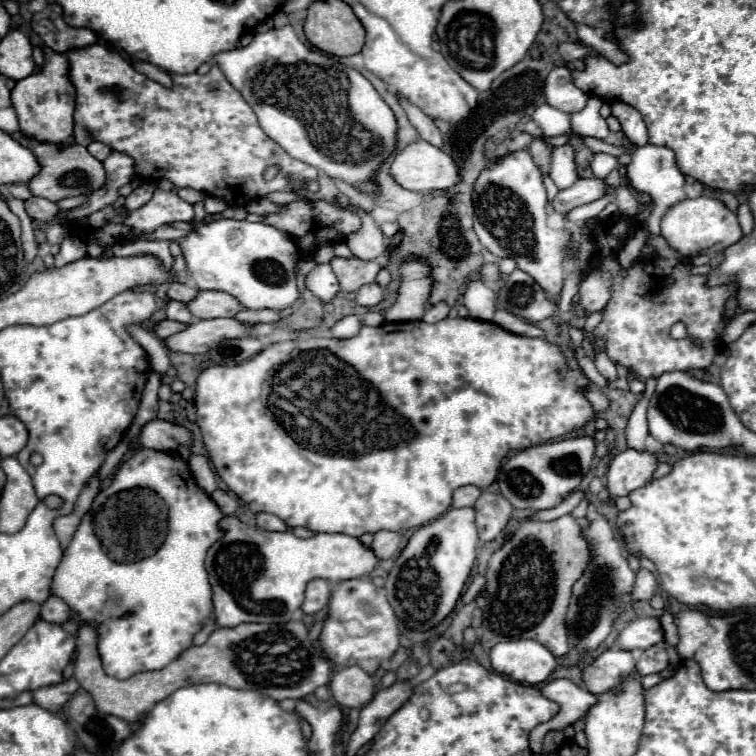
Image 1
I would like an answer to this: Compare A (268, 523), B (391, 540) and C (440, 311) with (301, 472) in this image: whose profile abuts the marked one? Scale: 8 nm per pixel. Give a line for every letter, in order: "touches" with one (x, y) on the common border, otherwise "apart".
A: touches (274, 515)
B: touches (389, 530)
C: touches (433, 322)

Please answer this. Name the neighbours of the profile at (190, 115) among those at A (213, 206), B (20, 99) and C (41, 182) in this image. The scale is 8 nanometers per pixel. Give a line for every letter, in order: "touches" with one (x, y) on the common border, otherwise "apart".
A: touches (218, 197)
B: touches (74, 96)
C: touches (80, 144)

